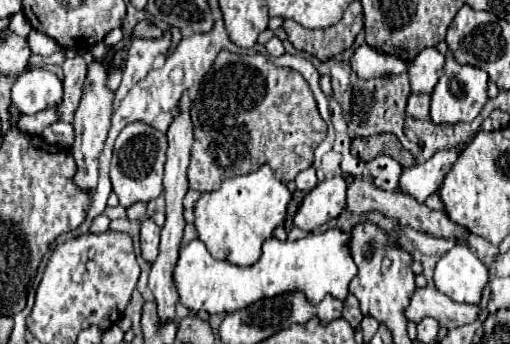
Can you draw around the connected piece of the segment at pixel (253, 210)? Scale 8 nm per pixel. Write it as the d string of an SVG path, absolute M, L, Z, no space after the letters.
M262 166L246 176L224 180L214 192L204 192L194 204L194 226L198 238L214 258L222 258L238 266L250 266L260 258L262 242L272 236L272 230L278 224L284 222L288 202L288 188L274 178L274 172L268 166Z

